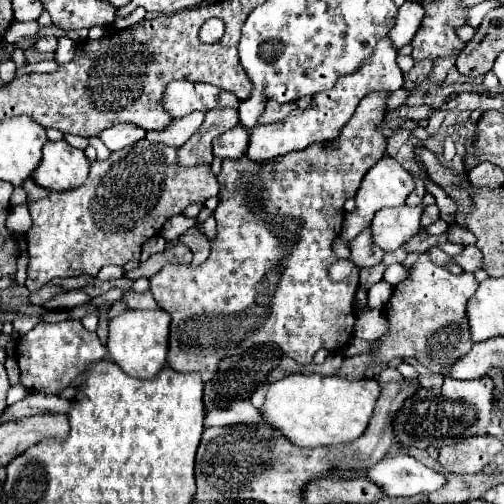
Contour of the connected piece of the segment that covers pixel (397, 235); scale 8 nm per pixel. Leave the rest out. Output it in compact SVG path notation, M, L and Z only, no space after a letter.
M400 205L392 209L380 209L370 225L372 239L382 243L384 251L394 251L420 231L420 215L422 207Z

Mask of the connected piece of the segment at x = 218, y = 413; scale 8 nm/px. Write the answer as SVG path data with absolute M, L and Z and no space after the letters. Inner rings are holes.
M246 399L246 401L234 401L226 407L208 407L204 417L204 427L254 423L256 419L260 419L260 411L250 403L250 399Z

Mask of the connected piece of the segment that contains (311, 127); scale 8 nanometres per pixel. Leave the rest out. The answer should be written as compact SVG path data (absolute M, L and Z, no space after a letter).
M388 37L378 41L374 55L366 65L362 65L352 77L340 77L340 81L330 89L328 93L318 93L312 97L310 107L294 109L282 123L272 125L256 125L250 135L250 145L246 157L252 157L254 161L266 161L290 151L302 151L308 145L334 141L340 133L340 129L348 123L348 119L354 115L358 103L362 97L374 91L396 91L404 83L404 75L396 65L396 49L392 49Z

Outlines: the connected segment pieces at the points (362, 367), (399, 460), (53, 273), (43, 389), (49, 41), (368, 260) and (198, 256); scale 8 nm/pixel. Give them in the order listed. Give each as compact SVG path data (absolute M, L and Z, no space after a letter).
M420 253L418 261L408 273L408 279L394 287L394 293L384 307L388 333L380 339L378 349L354 357L344 357L336 375L358 381L366 377L366 369L372 365L386 365L394 357L414 357L424 367L428 367L432 375L446 377L450 365L464 357L474 345L470 339L466 305L476 289L478 281L474 273L452 275L446 267L434 265L428 253Z
M410 455L378 461L372 469L368 469L368 479L384 487L384 493L390 497L428 495L446 483L444 473L426 467Z
M142 139L132 147L110 153L106 161L94 161L90 167L90 175L82 187L62 193L50 193L50 197L30 203L28 209L34 225L26 233L30 253L26 289L34 293L56 277L60 279L78 275L94 277L104 265L124 265L128 261L140 259L140 249L144 241L158 235L166 219L184 213L184 209L192 203L204 203L208 197L218 195L220 185L210 167L198 165L184 169L178 165L176 155L178 155L176 147L150 143L148 139Z
M76 319L60 323L40 323L30 333L22 335L16 345L16 359L20 365L20 385L28 393L56 395L72 385L92 363L106 357L106 347L100 343L96 333L84 329Z
M54 36L42 37L32 45L32 49L38 53L56 53L56 47L58 41Z
M368 227L356 239L350 241L350 251L352 251L354 265L360 265L360 267L378 265L382 261L382 255L384 255L382 249L376 249L376 245L372 245Z
M198 225L192 227L192 229L188 229L184 235L180 235L180 243L188 245L188 247L192 249L194 259L192 259L190 265L194 265L194 267L202 265L202 263L208 259L208 255L210 255L210 243L208 243L208 239L200 233Z

